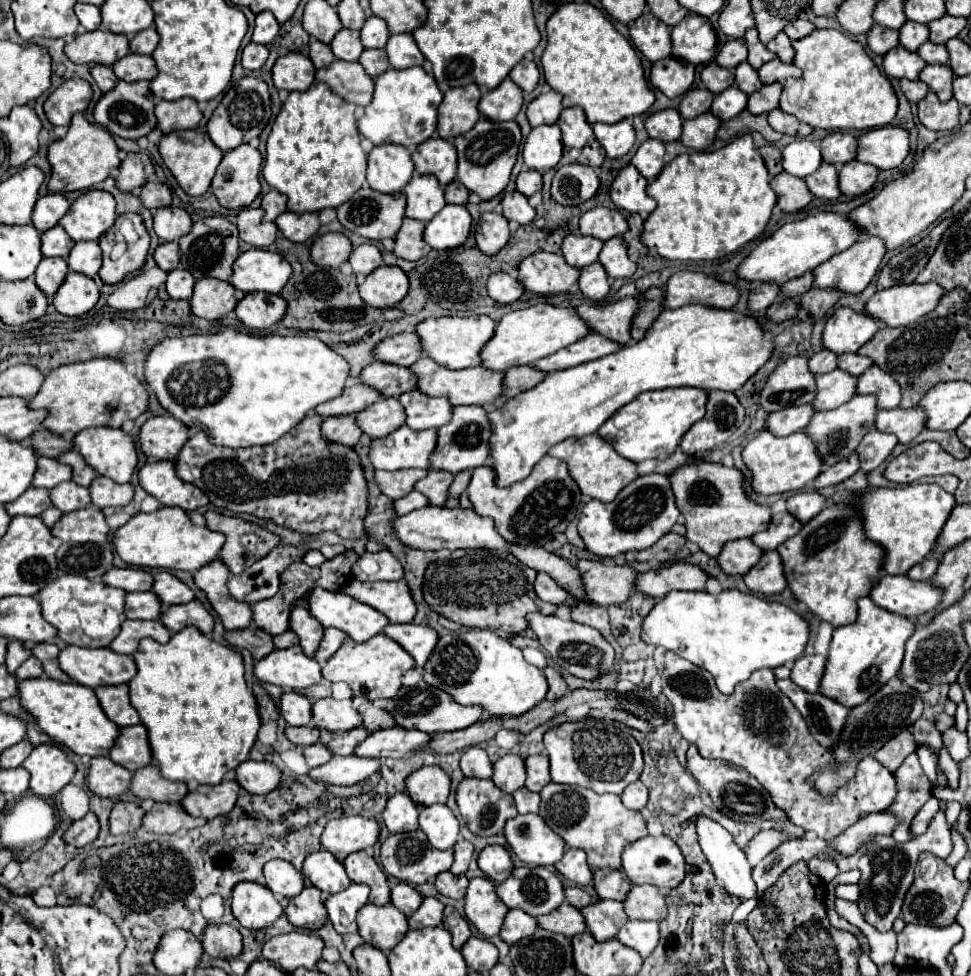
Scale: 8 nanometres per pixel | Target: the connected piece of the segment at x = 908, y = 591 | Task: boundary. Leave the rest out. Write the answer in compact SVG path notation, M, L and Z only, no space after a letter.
M884 575L870 591L870 599L890 611L908 619L934 609L942 591L930 581L912 581L906 575Z

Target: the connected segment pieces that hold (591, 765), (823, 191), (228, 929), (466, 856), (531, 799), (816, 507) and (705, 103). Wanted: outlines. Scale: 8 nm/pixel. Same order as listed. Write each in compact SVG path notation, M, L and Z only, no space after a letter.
M586 717L582 721L564 723L546 731L544 745L550 757L552 781L564 785L580 785L594 789L596 793L620 795L624 787L638 781L642 773L642 749L626 729L626 725L616 721Z
M822 163L822 167L818 167L818 171L814 171L814 175L808 175L804 181L806 181L808 189L820 199L838 199L840 197L838 169L834 165Z
M208 925L202 947L210 957L230 959L242 953L242 935L232 925Z
M460 839L460 841L454 845L454 865L452 865L450 871L452 871L454 875L466 873L468 865L470 865L470 859L472 859L472 853L474 853L472 843Z
M518 789L516 793L512 793L518 813L538 813L540 807L540 795L538 793L530 793L528 789Z
M808 491L808 493L796 493L788 499L786 509L790 515L794 515L802 525L814 519L824 507L826 507L826 497L820 495L818 491Z
M690 89L684 99L678 105L678 111L682 115L682 119L694 119L702 113L710 111L714 95L708 89Z

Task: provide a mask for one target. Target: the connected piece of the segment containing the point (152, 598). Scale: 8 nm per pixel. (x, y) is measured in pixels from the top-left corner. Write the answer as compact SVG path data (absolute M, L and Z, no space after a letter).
M152 591L128 593L126 595L124 615L128 619L156 619L160 609L162 609L162 603Z

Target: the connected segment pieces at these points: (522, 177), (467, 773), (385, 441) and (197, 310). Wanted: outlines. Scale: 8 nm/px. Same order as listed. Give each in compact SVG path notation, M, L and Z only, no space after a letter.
M524 169L524 171L516 177L516 189L518 189L522 195L526 195L526 197L534 195L536 191L540 191L540 189L542 189L542 175L540 175L540 171Z
M478 745L466 749L460 759L460 767L464 777L480 777L480 779L490 779L492 777L492 763L486 755L486 751Z
M404 425L396 429L394 433L372 439L370 443L370 463L374 469L408 469L408 467L420 467L428 469L430 465L430 451L434 451L436 431L410 431Z
M204 277L194 285L194 295L190 299L192 313L204 319L222 319L230 311L234 311L236 303L246 293L230 285L228 281Z

